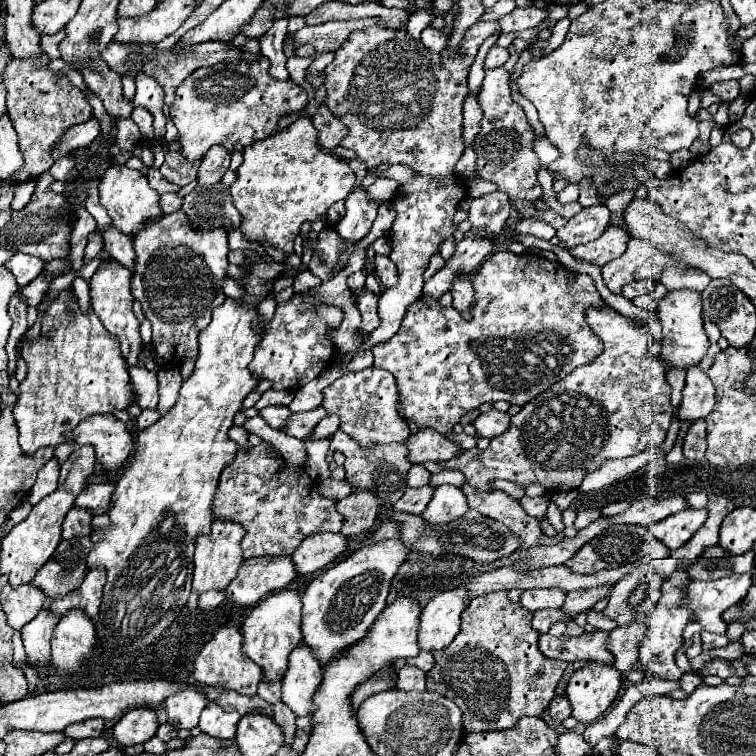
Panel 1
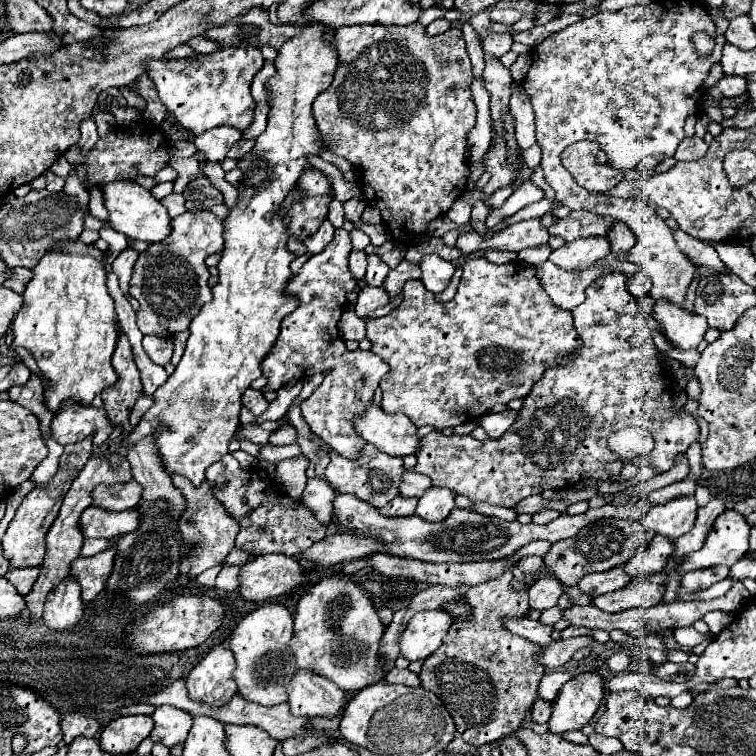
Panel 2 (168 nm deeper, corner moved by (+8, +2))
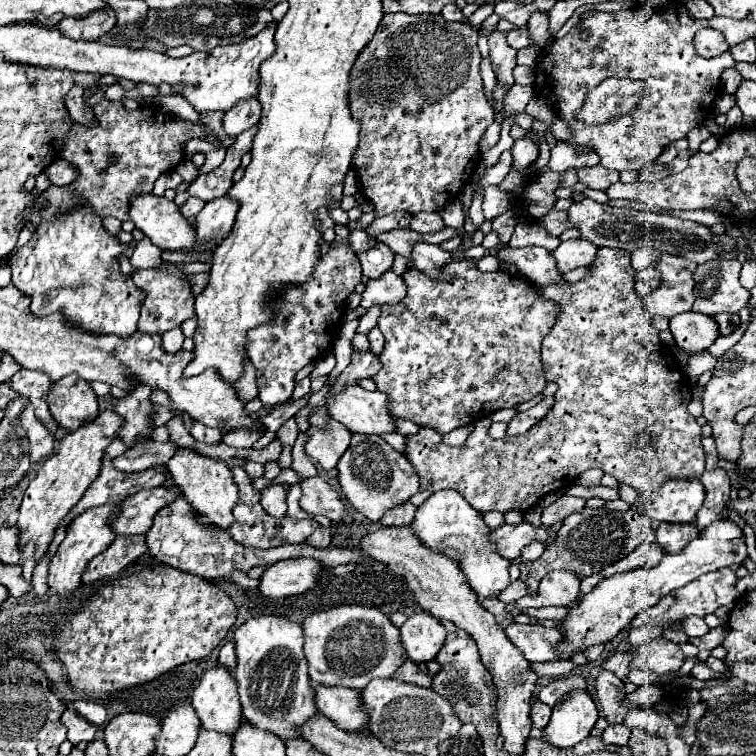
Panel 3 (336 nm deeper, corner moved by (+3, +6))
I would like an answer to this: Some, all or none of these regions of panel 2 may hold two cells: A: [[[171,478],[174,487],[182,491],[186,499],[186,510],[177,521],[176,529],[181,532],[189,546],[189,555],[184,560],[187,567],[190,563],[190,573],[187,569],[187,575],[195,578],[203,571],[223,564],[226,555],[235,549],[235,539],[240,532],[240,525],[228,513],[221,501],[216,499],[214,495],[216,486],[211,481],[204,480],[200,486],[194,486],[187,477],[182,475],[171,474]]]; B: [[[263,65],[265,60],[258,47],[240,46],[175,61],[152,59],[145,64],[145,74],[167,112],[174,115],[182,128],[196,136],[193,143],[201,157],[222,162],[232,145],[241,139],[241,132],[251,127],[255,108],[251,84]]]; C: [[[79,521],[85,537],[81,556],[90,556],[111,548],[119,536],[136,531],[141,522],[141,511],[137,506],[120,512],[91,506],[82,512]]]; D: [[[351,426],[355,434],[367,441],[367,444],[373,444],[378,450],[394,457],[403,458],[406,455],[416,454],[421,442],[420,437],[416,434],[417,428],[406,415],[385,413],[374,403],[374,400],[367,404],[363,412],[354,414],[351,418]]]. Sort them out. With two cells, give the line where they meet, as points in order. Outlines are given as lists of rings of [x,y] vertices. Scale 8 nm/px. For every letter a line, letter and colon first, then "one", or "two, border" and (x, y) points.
A: one
B: two, border (240, 132), (231, 124), (223, 123), (204, 130), (196, 136)
C: two, border (118, 536), (89, 537), (85, 539)
D: one

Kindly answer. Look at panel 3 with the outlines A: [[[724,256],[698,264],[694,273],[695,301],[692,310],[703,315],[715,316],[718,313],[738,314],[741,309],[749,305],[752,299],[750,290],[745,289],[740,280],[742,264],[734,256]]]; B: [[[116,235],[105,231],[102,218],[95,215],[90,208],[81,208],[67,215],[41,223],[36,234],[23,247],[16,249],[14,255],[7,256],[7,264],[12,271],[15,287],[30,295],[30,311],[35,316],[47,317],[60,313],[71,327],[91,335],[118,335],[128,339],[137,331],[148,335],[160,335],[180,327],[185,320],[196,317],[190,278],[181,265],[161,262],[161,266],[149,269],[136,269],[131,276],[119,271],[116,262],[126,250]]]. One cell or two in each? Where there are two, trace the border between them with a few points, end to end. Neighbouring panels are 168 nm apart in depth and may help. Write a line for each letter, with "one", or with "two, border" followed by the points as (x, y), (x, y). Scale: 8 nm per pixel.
A: one
B: two, border (131, 275), (132, 281), (145, 293), (139, 305), (136, 323), (138, 330)

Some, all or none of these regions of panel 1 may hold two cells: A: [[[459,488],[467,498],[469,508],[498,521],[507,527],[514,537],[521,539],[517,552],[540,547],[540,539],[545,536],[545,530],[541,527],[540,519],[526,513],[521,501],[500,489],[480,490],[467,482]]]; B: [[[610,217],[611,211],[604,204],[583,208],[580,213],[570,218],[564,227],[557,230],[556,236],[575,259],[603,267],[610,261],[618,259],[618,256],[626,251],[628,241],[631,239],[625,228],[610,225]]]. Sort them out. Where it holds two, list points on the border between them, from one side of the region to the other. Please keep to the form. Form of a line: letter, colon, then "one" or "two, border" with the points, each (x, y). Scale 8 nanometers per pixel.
A: one
B: two, border (609, 224), (596, 238), (588, 242), (578, 243), (568, 249)

